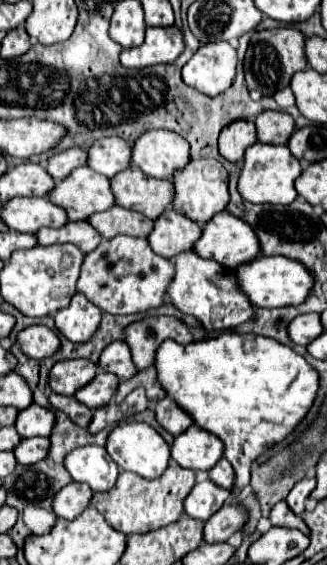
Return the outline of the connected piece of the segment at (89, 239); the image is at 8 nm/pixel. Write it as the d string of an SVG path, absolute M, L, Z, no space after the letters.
M71 221L63 229L41 229L37 233L41 245L55 245L55 243L73 243L83 253L91 253L99 243L101 235L85 221Z

